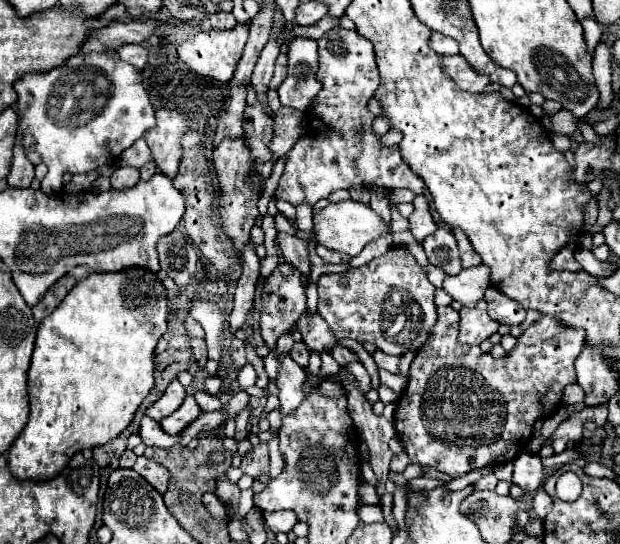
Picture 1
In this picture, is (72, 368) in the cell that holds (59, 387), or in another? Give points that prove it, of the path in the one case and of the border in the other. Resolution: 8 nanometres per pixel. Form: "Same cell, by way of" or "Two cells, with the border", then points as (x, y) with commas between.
Same cell, by way of (64, 377)

